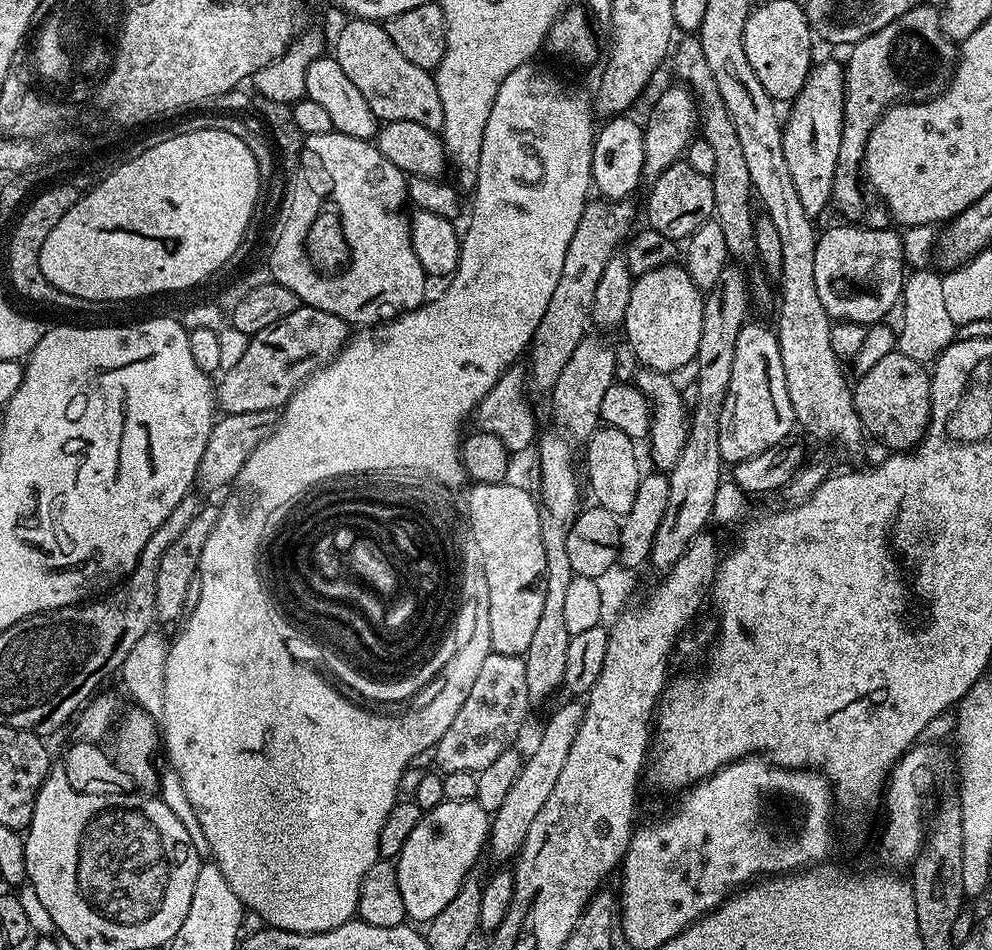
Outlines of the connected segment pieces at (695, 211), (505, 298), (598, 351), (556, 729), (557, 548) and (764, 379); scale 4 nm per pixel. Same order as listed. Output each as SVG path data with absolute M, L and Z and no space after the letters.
M677 162L662 170L662 174L657 180L651 181L648 192L648 220L647 227L658 230L666 238L677 242L683 241L691 236L698 226L702 226L707 220L713 219L714 216L714 186L712 185L711 176L698 174L698 170L693 170L687 162Z
M529 62L518 66L518 70L510 70L510 74L506 74L506 78L502 82L502 86L498 86L498 94L494 98L494 106L490 106L490 118L486 118L486 134L482 138L482 154L478 162L478 178L476 186L471 193L472 196L472 217L468 220L468 229L463 229L462 239L460 242L460 261L455 272L452 273L448 284L444 288L441 296L429 299L420 305L419 308L412 312L406 312L402 316L397 316L395 320L387 321L383 324L377 324L369 327L367 330L360 332L351 337L344 349L334 357L334 359L319 368L313 376L308 377L300 389L288 399L288 403L282 409L282 415L279 417L278 423L266 440L260 443L250 454L250 458L246 458L246 462L242 466L242 470L238 470L236 479L230 485L228 497L225 498L224 504L219 505L220 513L218 514L218 522L214 526L214 530L210 530L210 538L206 538L206 546L202 546L202 554L200 555L200 566L198 569L198 591L194 596L194 603L191 605L190 611L187 613L186 619L183 621L184 629L176 636L176 645L173 643L168 649L168 675L166 677L166 691L164 693L164 711L162 713L162 748L168 751L168 760L171 771L178 774L178 778L182 782L182 790L186 790L186 798L190 798L190 806L194 806L194 814L198 816L198 822L202 826L202 834L206 834L206 842L208 843L208 852L211 859L222 870L222 874L226 878L226 882L230 882L230 890L234 890L234 894L238 894L238 898L243 902L245 909L249 913L257 912L264 919L263 923L270 928L281 928L284 931L294 931L298 934L318 934L322 931L334 930L335 927L342 926L356 916L356 906L358 894L360 893L360 883L366 874L366 870L370 870L370 866L374 866L374 862L381 859L378 850L378 838L382 834L382 826L386 826L386 818L390 814L390 810L397 804L400 792L400 779L404 776L404 771L411 766L412 760L416 760L424 751L435 749L436 743L442 738L442 734L446 734L446 730L454 723L454 717L458 715L458 710L462 710L462 702L466 702L466 698L470 694L470 690L474 687L474 682L478 678L479 672L482 670L482 662L486 662L489 652L492 651L492 643L490 642L490 602L484 604L484 592L480 592L480 588L476 588L476 596L480 596L480 604L476 604L476 632L472 632L472 648L460 648L448 662L446 662L443 671L440 689L425 702L421 708L416 708L413 712L404 712L401 716L375 716L372 712L367 712L364 708L359 708L359 703L344 704L344 700L340 700L340 696L332 696L332 692L328 692L328 688L324 688L324 684L320 684L320 680L316 680L316 676L308 676L308 672L304 672L304 668L296 668L296 664L292 664L292 660L288 660L288 656L284 656L284 648L280 648L280 640L276 640L276 636L272 636L272 624L268 624L268 616L264 616L264 604L260 604L258 598L258 586L252 585L252 548L256 548L258 537L260 536L261 526L266 526L266 518L268 512L272 512L276 508L276 504L284 504L284 500L288 500L288 496L296 496L296 492L300 492L300 488L305 488L308 484L312 484L312 480L328 476L330 470L355 470L355 468L388 468L388 464L408 464L408 468L420 468L427 472L436 472L438 483L445 489L456 488L460 483L465 483L464 463L460 461L460 445L462 443L462 431L460 427L464 424L464 419L471 417L475 413L477 406L482 402L482 398L486 398L486 394L496 385L498 378L507 368L517 363L516 360L525 355L526 349L531 345L534 330L538 330L538 322L542 322L542 314L546 314L546 306L550 306L550 294L554 294L554 286L558 286L558 278L562 275L562 262L566 262L566 250L570 246L570 238L574 238L574 230L578 230L578 218L582 218L582 210L585 204L589 203L590 189L592 188L592 141L594 139L594 124L592 128L592 116L594 117L594 104L591 99L588 100L580 92L575 92L572 88L563 88L558 81L552 76L547 76L544 72L539 72L535 68L535 63Z
M585 335L584 341L570 354L570 362L558 374L558 382L554 382L550 393L552 408L556 411L556 420L561 429L573 441L587 441L588 437L601 427L600 411L602 398L606 398L606 390L615 381L615 350L611 343L607 344L600 336Z
M569 699L569 704L564 704L549 720L543 721L544 733L542 743L538 750L534 750L532 756L527 757L520 767L518 778L514 778L514 786L510 786L510 791L506 793L502 806L490 816L490 827L488 830L487 847L492 848L492 856L496 860L511 861L520 851L520 847L526 842L526 834L530 834L530 825L534 823L534 818L538 815L538 810L546 803L546 798L550 798L550 793L554 791L554 786L558 782L558 773L562 770L562 765L566 763L566 754L570 754L570 746L574 746L574 738L578 738L578 726L582 726L584 717L584 704L579 699Z
M541 431L534 444L534 452L537 452L534 495L538 506L538 530L542 530L542 550L546 550L546 570L542 615L532 635L530 646L523 654L526 690L533 705L540 704L556 691L561 691L566 674L566 654L570 650L572 637L566 630L566 621L562 615L566 589L574 575L570 557L566 554L566 538L570 538L570 526L574 526L582 503L580 504L580 484L576 481L576 460L572 457L573 445L563 431L555 431Z
M745 323L734 346L734 370L730 374L730 390L722 406L722 422L718 422L720 459L731 466L754 454L762 454L775 444L785 443L796 424L794 406L790 406L790 390L786 390L786 370L782 370L782 354L778 338L771 327Z

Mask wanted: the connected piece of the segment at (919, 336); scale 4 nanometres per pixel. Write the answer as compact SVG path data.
M930 268L915 269L905 277L904 288L901 292L902 328L897 329L894 344L898 352L923 364L936 359L940 352L955 340L958 332L958 325L953 322L953 318L947 313L943 302L942 280L943 277L938 272L936 274L930 271Z

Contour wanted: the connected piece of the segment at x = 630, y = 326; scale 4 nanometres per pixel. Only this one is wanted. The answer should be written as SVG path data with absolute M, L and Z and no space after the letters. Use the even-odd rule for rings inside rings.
M673 262L663 264L658 270L635 277L630 290L630 306L626 306L626 318L622 325L626 343L633 347L639 363L659 372L676 374L679 368L693 363L698 350L698 338L702 338L702 318L704 317L705 293L690 278L687 268Z

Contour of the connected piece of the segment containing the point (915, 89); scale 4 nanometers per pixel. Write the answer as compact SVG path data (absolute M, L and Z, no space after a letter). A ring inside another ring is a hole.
M917 2L913 8L906 10L906 14L894 18L894 22L890 22L890 26L882 26L882 30L878 30L851 45L849 52L852 53L849 54L848 60L846 59L844 69L844 129L842 130L842 138L845 143L841 144L838 150L838 165L840 166L834 170L831 207L837 208L848 219L845 221L859 222L865 228L887 228L890 224L887 208L880 202L868 204L867 198L860 196L860 188L856 185L851 170L844 168L855 156L856 159L858 156L857 149L855 152L850 146L851 143L848 142L851 142L851 140L857 140L857 142L868 140L874 126L884 117L884 113L889 108L901 103L905 98L912 102L919 102L921 100L932 100L935 96L940 95L948 87L949 80L952 79L958 59L958 48L954 41L941 30L939 11L935 7L932 9L930 5L924 4L924 2Z

